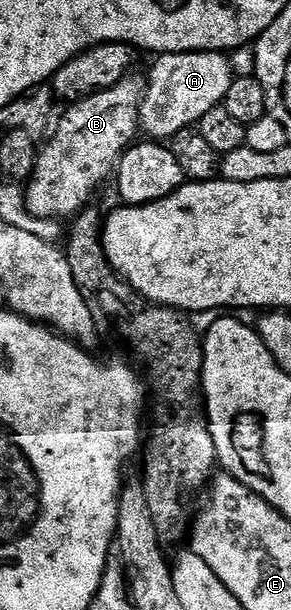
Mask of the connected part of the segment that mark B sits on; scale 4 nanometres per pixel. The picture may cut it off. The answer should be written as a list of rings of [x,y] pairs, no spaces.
[[[127,75],[111,89],[83,97],[67,108],[70,110],[59,119],[50,142],[39,148],[34,174],[25,182],[25,208],[29,214],[67,218],[77,215],[87,208],[98,184],[115,172],[123,153],[140,133],[144,81],[134,76]]]

